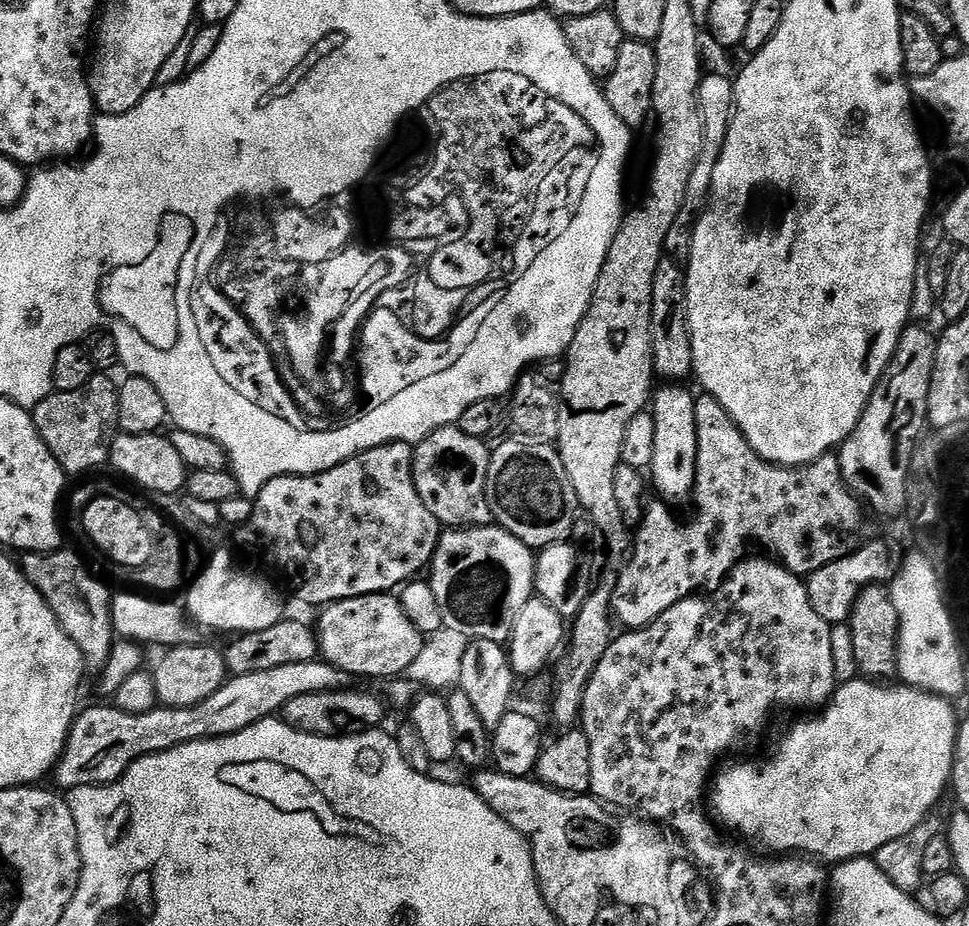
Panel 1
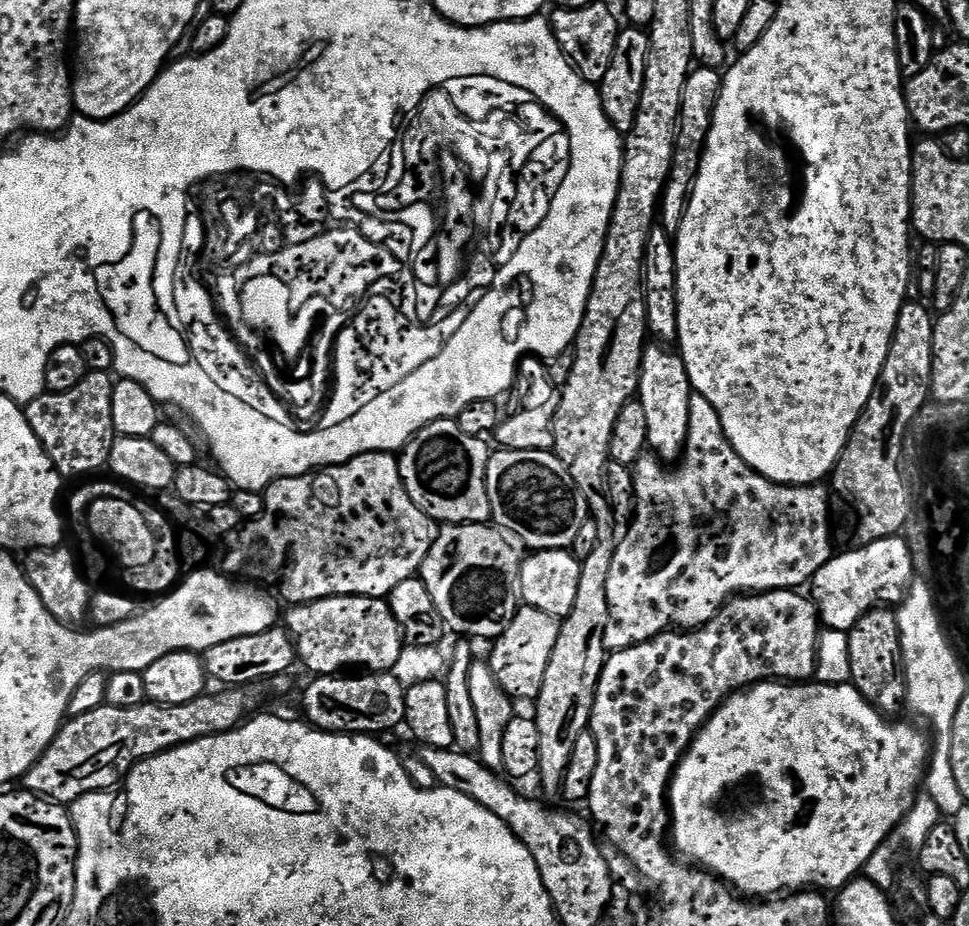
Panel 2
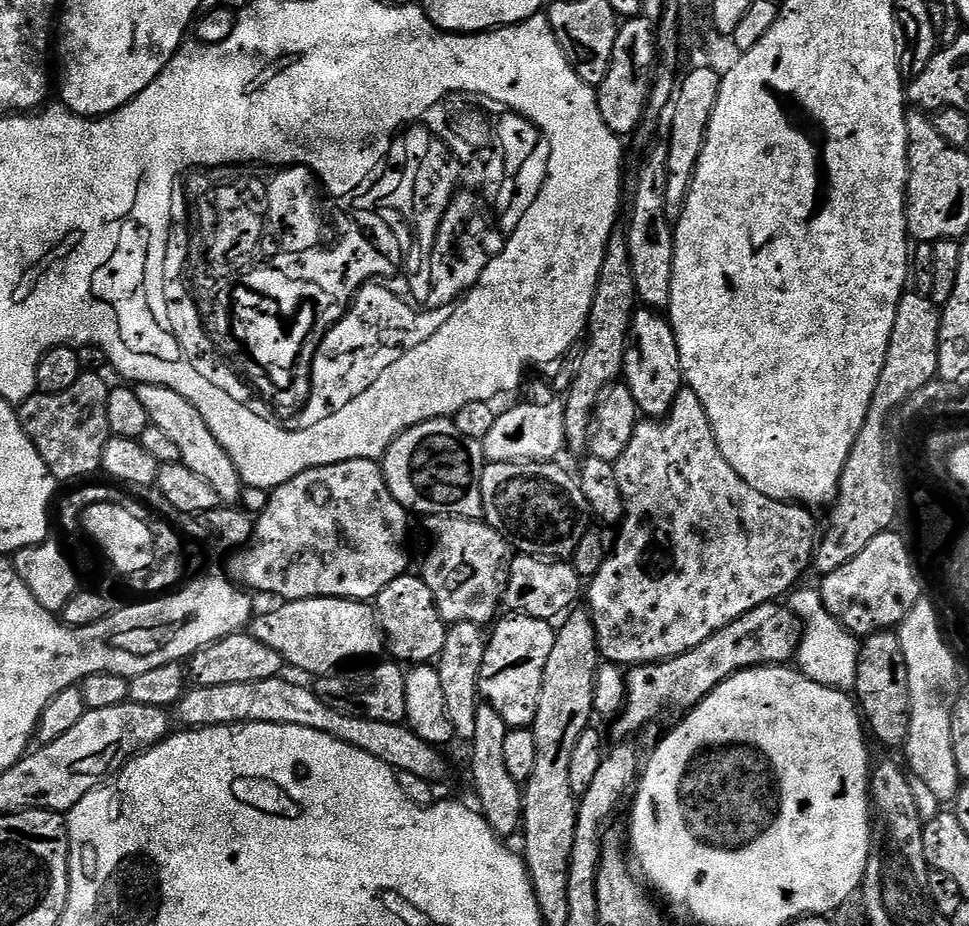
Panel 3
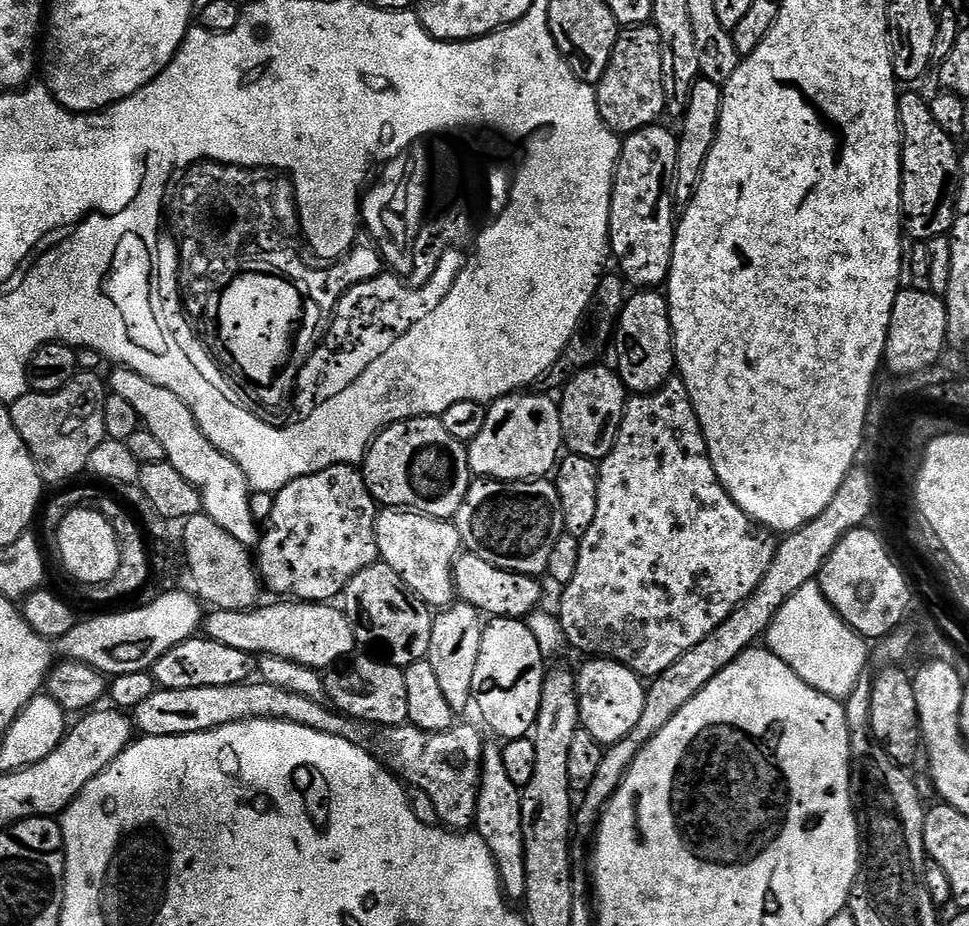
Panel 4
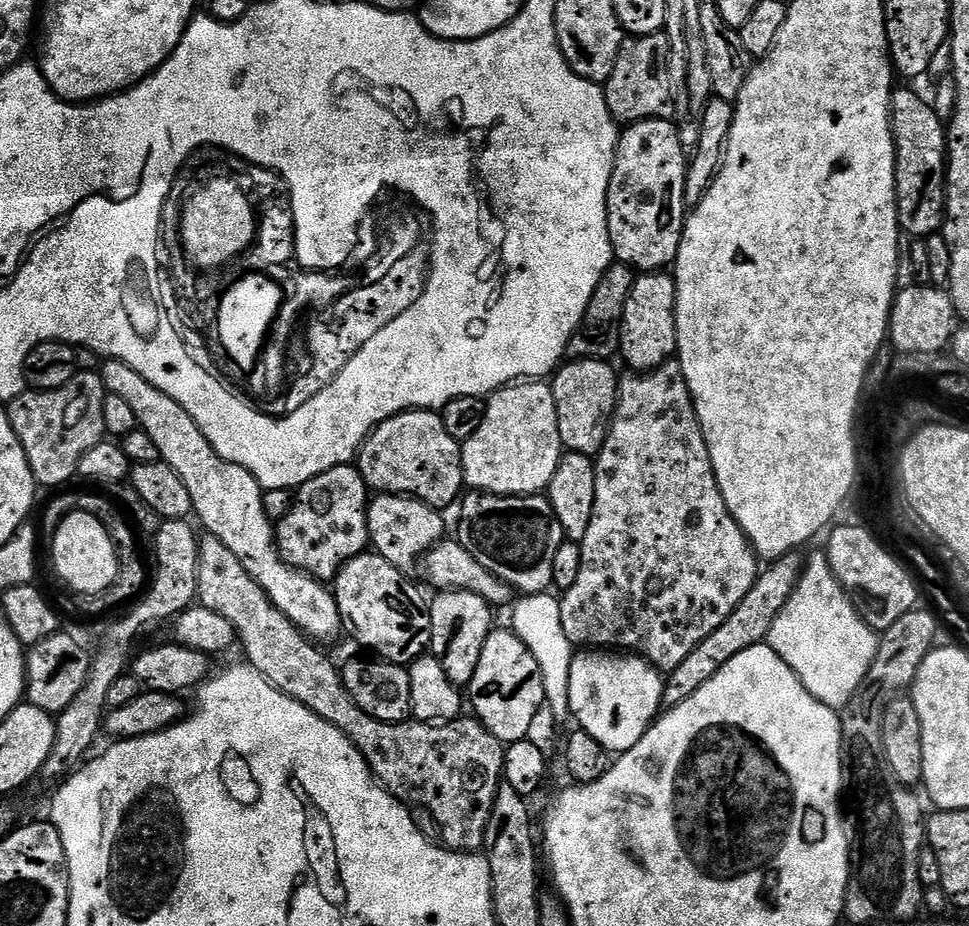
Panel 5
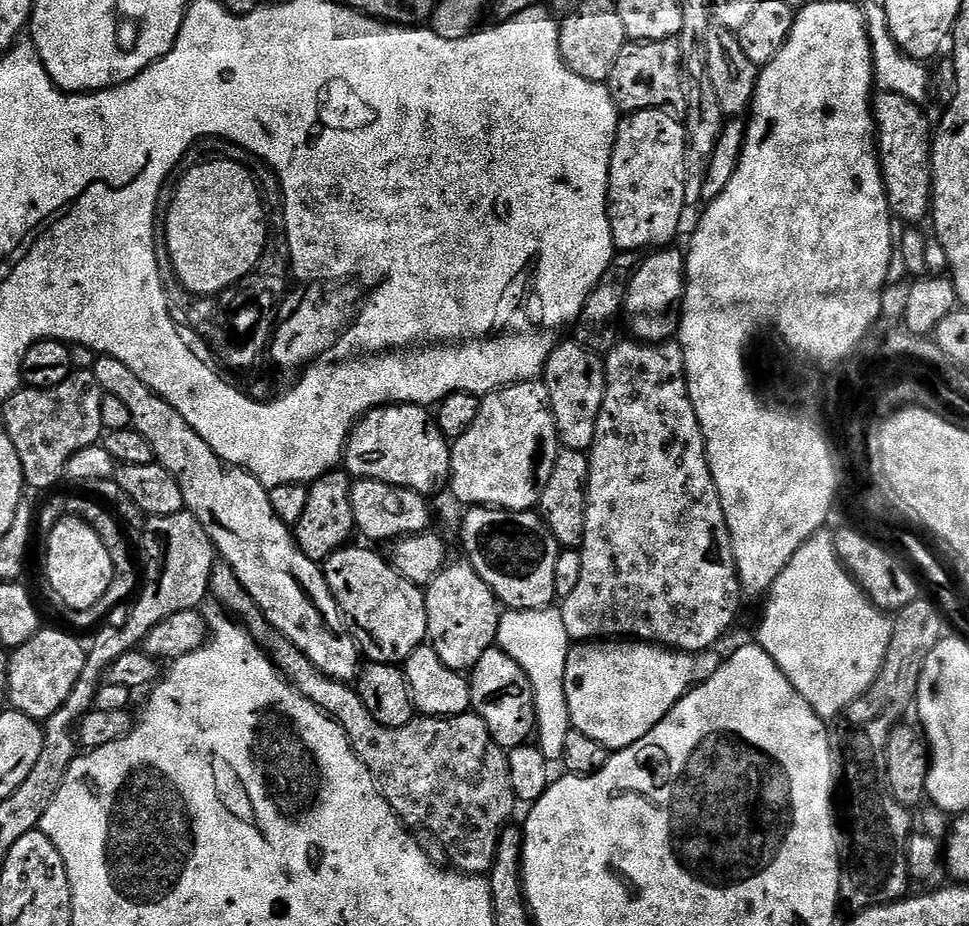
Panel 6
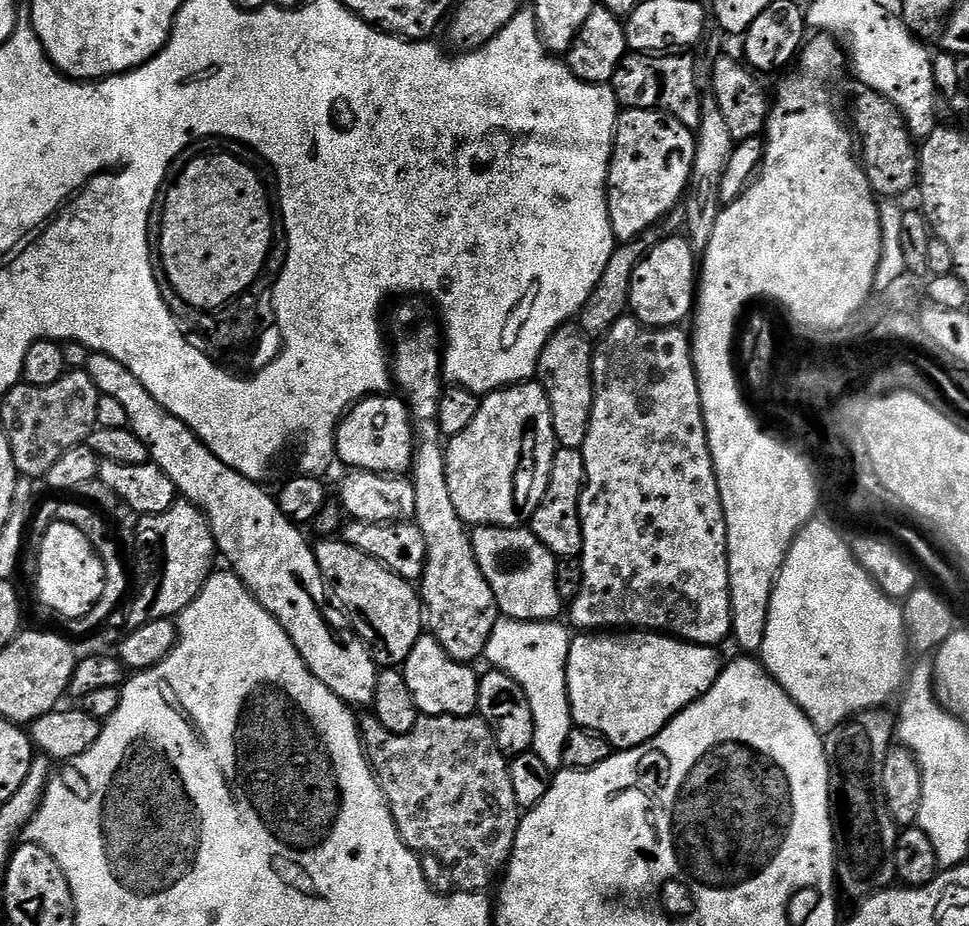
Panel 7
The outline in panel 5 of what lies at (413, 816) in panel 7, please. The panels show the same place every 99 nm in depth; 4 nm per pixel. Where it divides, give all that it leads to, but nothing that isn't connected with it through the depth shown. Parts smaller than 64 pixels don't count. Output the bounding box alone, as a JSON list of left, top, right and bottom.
[196,534,505,853]

